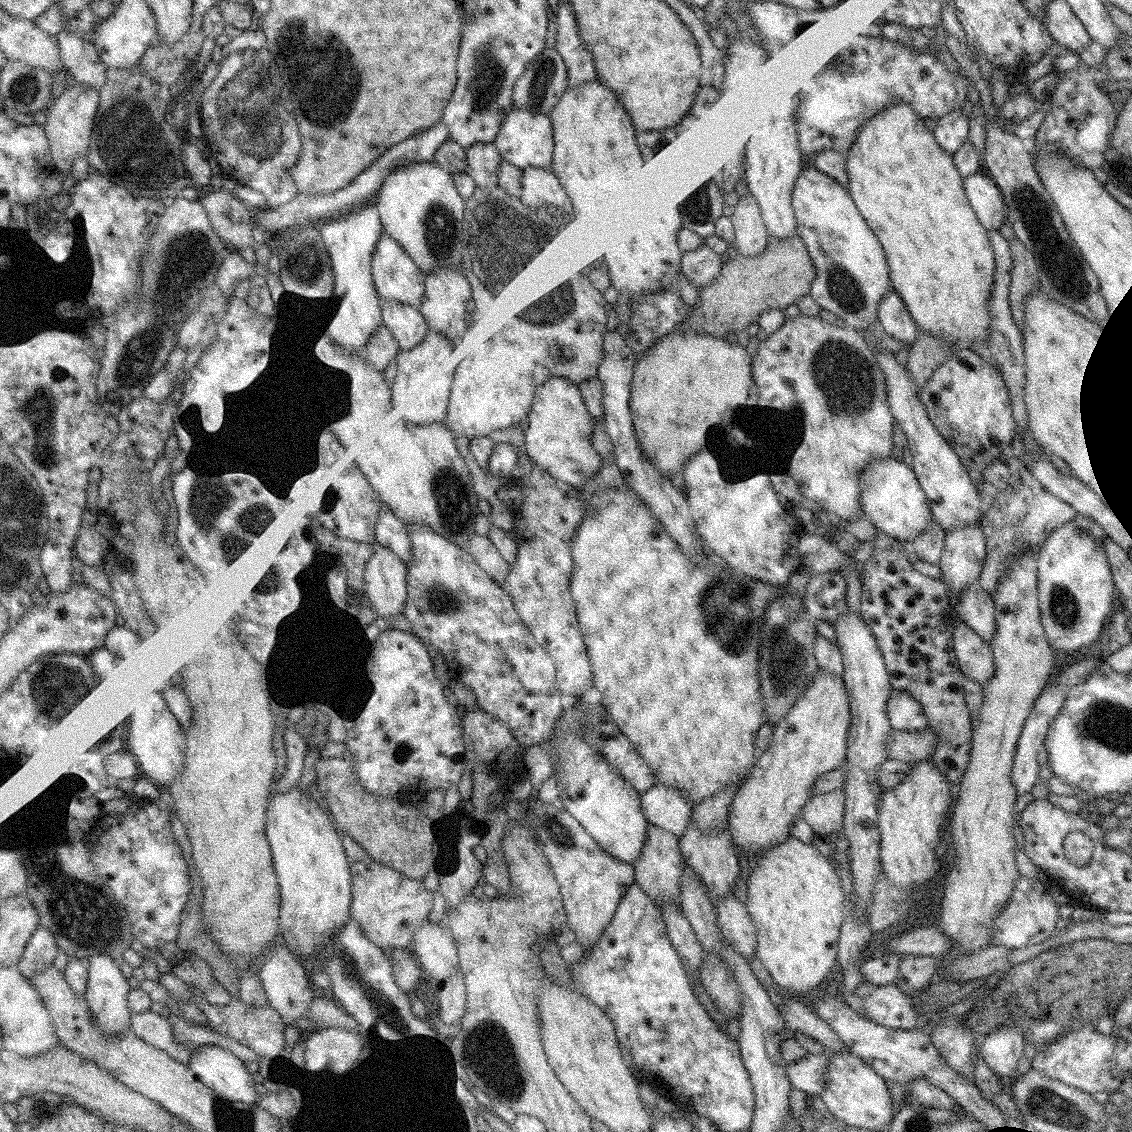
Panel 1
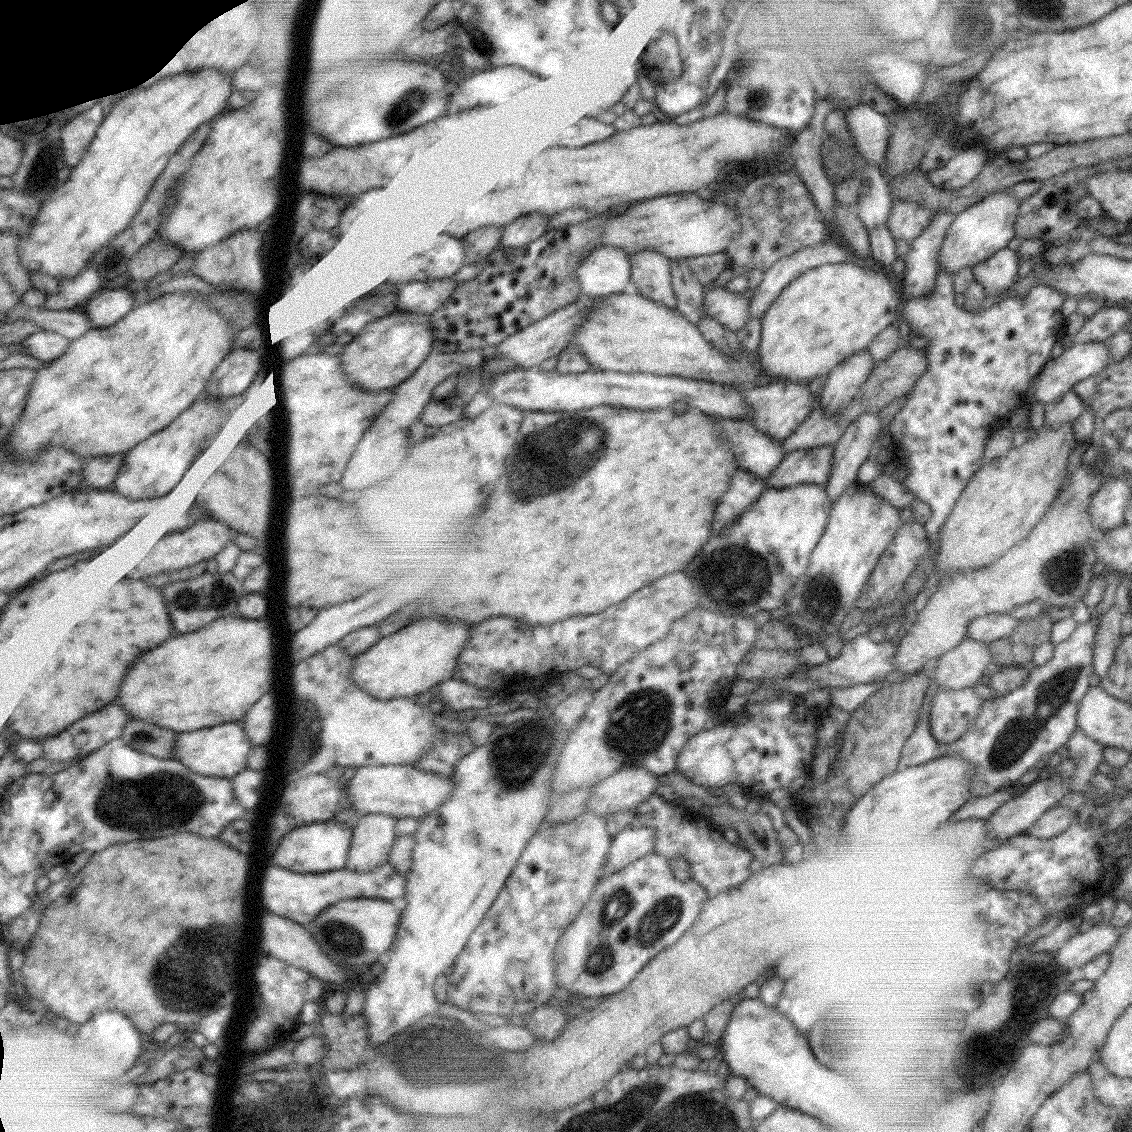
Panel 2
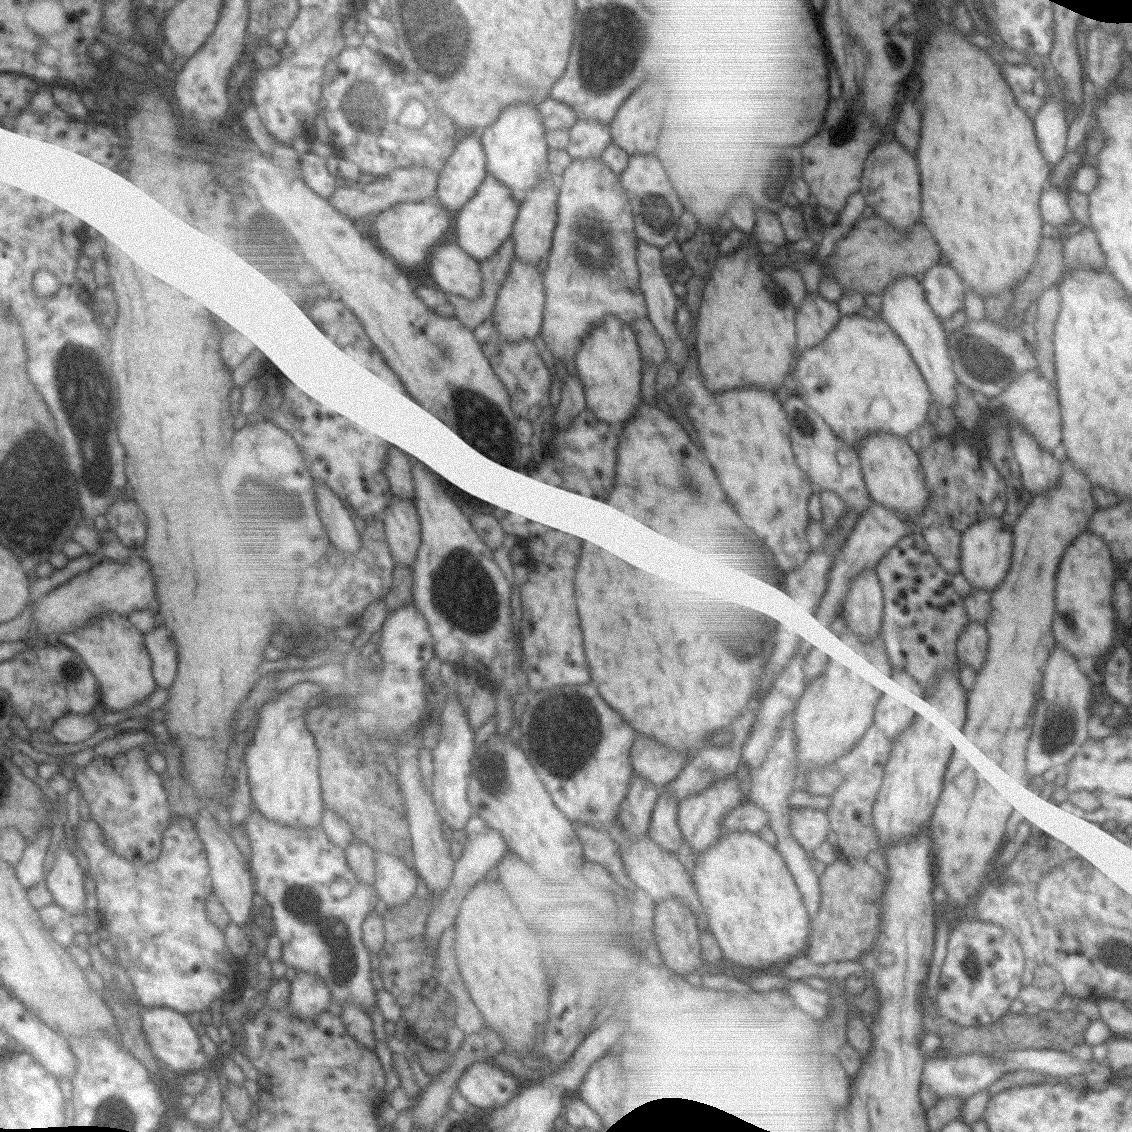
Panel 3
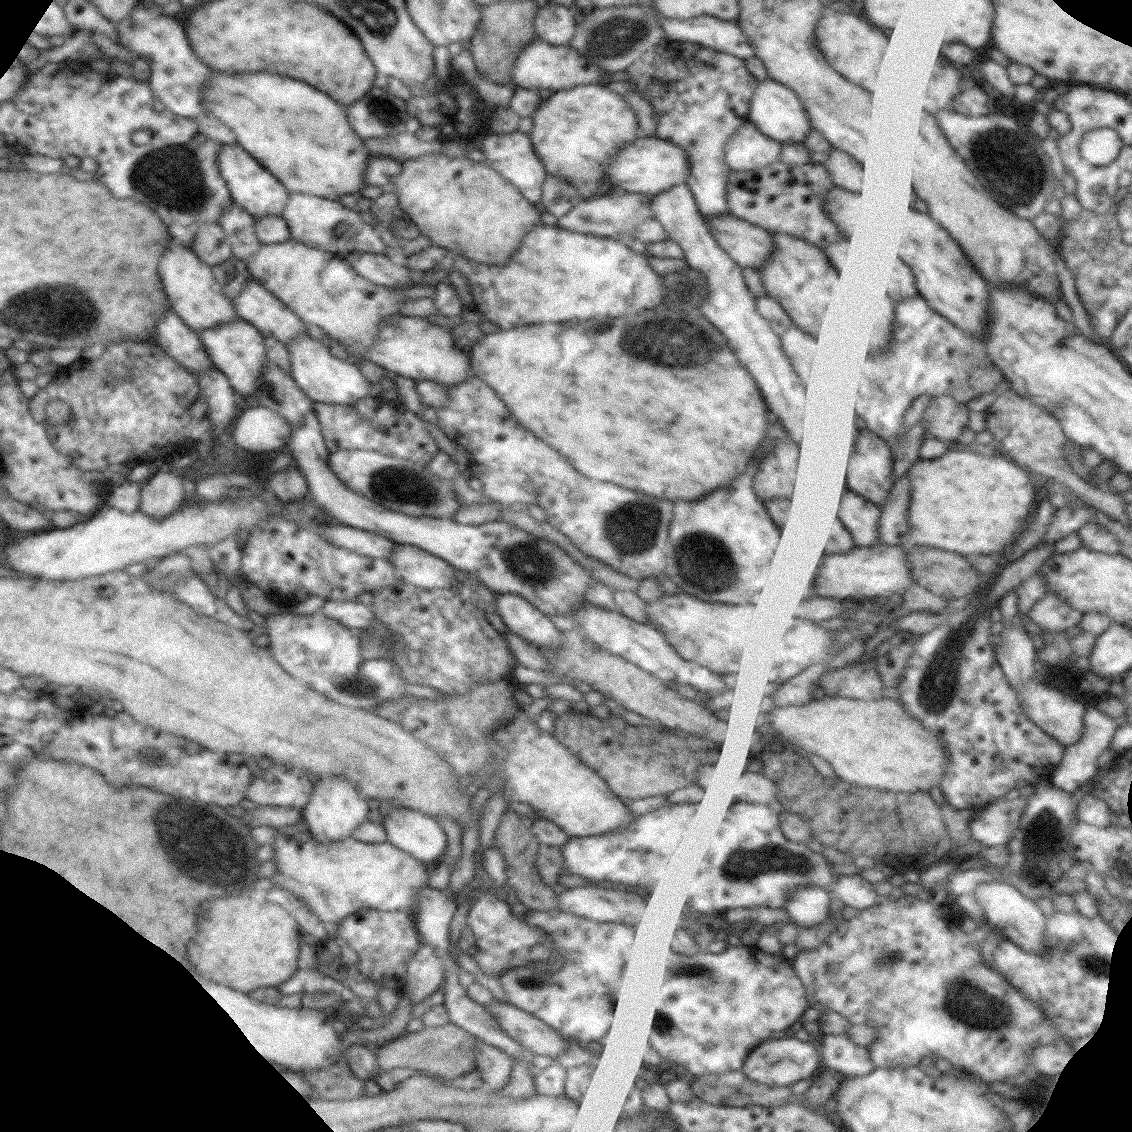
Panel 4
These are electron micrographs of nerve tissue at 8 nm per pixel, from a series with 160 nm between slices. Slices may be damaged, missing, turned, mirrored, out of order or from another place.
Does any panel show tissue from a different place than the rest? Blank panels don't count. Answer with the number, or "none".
none

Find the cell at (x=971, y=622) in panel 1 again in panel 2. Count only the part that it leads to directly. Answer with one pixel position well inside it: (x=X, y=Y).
(x=479, y=244)

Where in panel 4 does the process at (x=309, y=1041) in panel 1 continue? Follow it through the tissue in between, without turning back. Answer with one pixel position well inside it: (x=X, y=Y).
(x=806, y=907)

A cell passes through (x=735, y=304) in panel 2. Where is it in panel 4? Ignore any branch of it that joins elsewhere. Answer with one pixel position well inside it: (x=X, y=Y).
(x=946, y=418)

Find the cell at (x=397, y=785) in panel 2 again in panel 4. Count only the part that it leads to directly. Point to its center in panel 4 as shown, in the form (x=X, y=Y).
(x=325, y=378)

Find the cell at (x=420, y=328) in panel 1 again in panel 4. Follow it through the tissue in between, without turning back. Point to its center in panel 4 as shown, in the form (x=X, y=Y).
(x=259, y=429)

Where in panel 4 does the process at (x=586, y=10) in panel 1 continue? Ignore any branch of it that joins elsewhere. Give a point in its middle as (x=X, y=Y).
(x=248, y=33)

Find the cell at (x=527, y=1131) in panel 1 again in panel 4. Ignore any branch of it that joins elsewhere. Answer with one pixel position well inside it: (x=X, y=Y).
(x=997, y=824)

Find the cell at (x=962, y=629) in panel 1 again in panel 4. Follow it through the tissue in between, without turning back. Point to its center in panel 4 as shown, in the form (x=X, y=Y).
(x=845, y=171)

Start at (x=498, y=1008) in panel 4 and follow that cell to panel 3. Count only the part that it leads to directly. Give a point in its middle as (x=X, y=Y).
(x=67, y=882)

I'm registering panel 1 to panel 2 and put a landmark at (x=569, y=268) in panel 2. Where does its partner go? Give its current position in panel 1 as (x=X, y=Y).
(x=915, y=667)

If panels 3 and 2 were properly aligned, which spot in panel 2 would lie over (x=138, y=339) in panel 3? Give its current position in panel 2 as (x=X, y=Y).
(x=515, y=1125)

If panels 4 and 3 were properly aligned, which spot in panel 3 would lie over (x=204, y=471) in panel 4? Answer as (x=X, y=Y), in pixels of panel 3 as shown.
(x=383, y=230)

